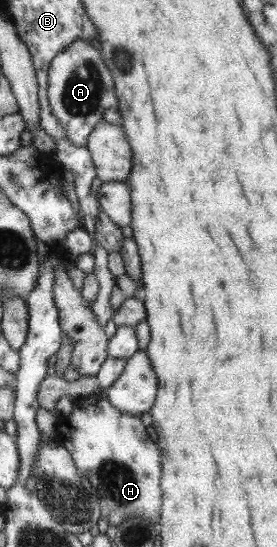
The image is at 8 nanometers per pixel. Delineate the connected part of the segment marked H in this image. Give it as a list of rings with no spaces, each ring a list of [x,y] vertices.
[[[74,399],[74,410],[69,417],[61,418],[55,423],[57,428],[55,442],[62,445],[72,457],[83,476],[91,483],[93,492],[99,498],[101,516],[109,520],[111,526],[119,526],[131,517],[141,517],[149,522],[159,522],[162,506],[162,488],[159,488],[159,478],[162,478],[161,450],[151,442],[145,432],[145,426],[140,417],[117,411],[109,400]]]

